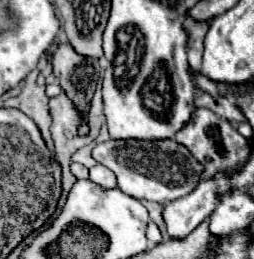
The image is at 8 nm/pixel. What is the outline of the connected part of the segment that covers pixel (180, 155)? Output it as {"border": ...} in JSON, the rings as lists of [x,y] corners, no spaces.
{"border":[[[108,140],[94,146],[92,158],[114,172],[118,188],[124,194],[134,196],[138,200],[152,200],[160,204],[190,194],[200,182],[198,176],[202,172],[202,164],[198,164],[194,156],[184,146],[178,146],[174,140]]]}

